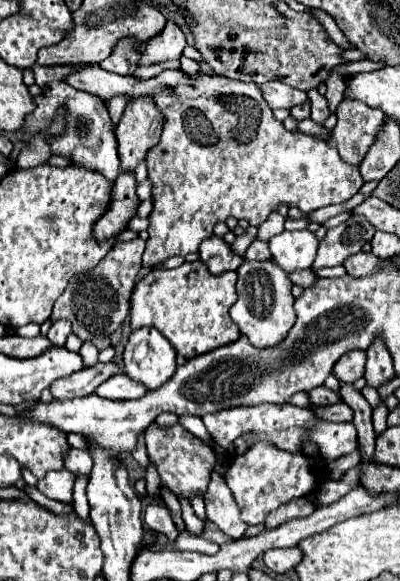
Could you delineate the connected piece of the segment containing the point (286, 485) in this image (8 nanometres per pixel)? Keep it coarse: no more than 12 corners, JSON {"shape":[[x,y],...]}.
{"shape":[[270,443],[230,457],[226,485],[246,525],[316,491],[302,451]]}

